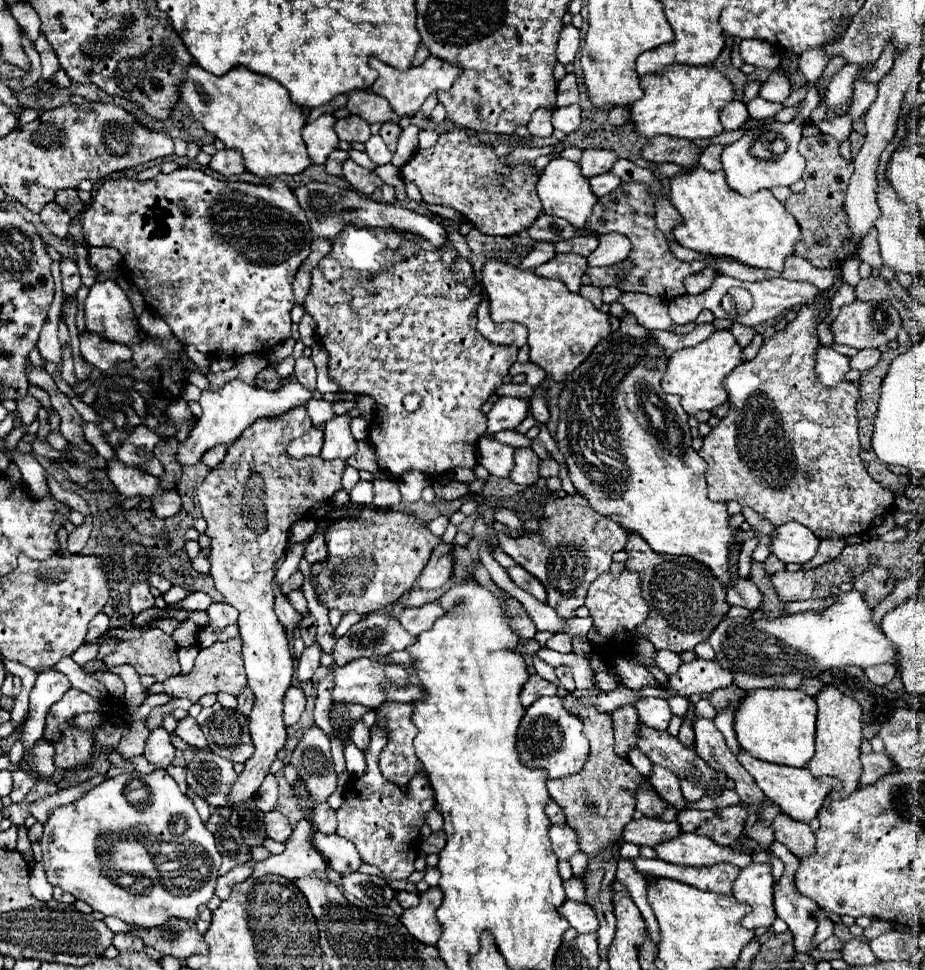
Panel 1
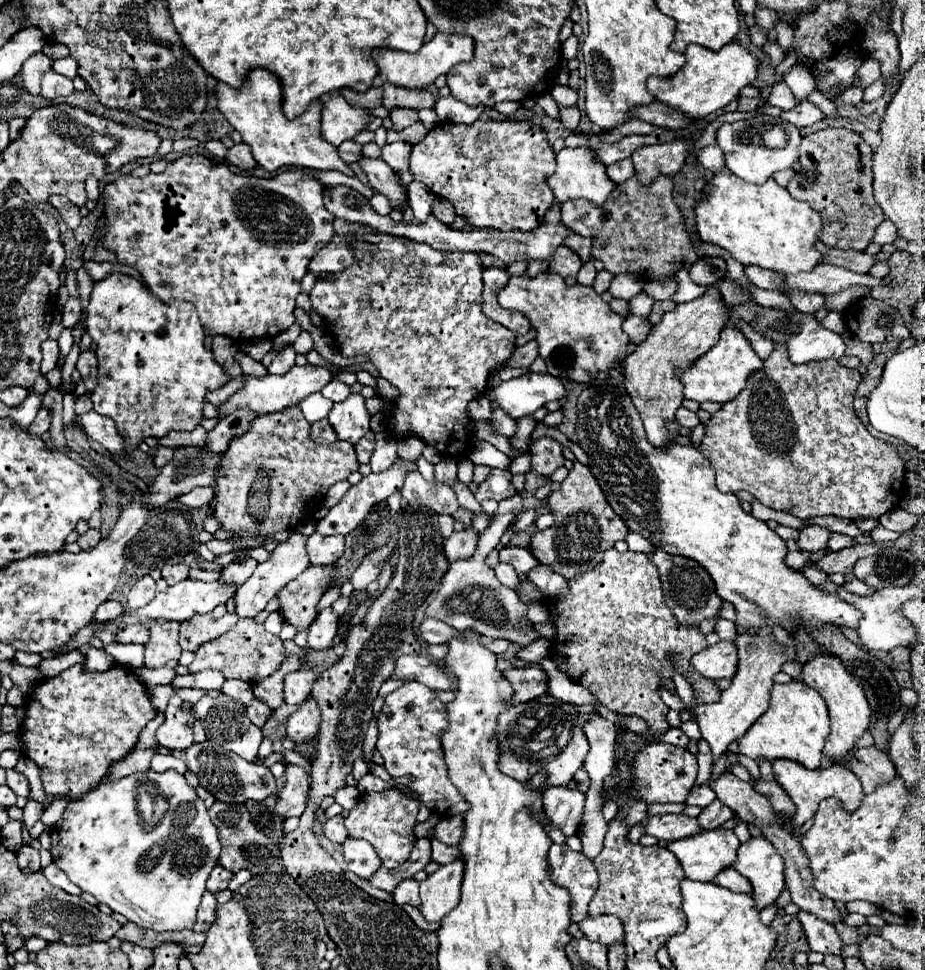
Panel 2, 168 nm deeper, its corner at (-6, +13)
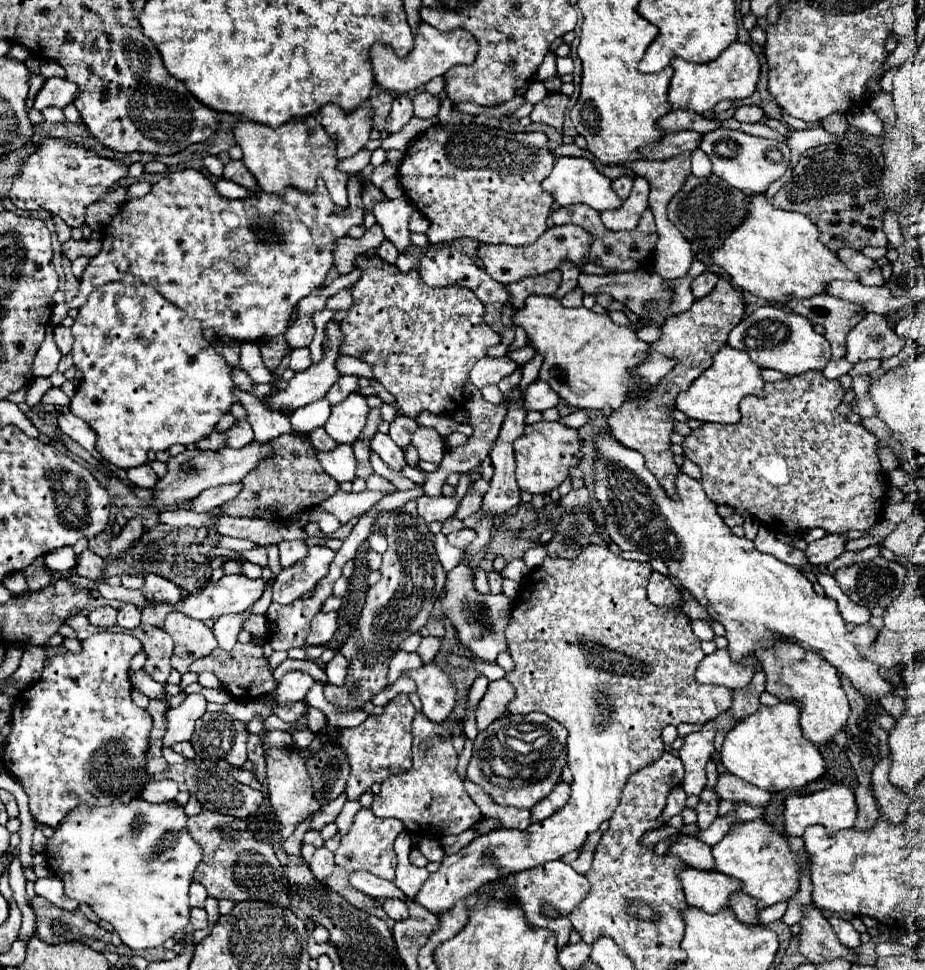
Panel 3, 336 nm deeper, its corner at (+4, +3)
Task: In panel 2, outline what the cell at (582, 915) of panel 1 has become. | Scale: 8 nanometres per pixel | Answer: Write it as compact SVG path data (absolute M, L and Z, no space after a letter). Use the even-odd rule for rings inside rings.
M600 915L600 917L586 917L580 921L582 933L596 943L612 947L616 943L624 943L624 927L616 915Z

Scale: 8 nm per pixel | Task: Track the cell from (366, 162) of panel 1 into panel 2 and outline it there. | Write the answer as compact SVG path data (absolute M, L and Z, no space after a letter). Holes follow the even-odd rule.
M388 143L382 149L382 159L392 167L392 171L400 173L400 181L404 183L404 187L408 187L414 179L410 167L408 167L408 159L410 159L410 151L412 145L410 143Z

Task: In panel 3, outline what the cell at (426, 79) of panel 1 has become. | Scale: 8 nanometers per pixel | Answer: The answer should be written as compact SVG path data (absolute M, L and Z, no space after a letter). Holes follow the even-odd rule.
M422 23L414 35L414 49L406 57L400 59L392 53L392 49L376 43L374 49L370 51L370 63L374 69L376 85L396 95L402 95L402 93L422 89L430 79L444 75L454 65L460 65L460 63L470 65L476 59L476 53L478 53L478 43L468 31L454 29L448 33L438 33L428 23Z

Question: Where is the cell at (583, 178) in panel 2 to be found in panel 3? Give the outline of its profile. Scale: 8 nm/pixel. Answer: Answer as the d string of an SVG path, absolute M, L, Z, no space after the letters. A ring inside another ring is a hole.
M560 157L560 159L556 159L552 173L542 181L542 189L548 191L560 207L584 203L596 211L608 211L608 209L620 209L620 205L622 205L622 199L618 195L614 195L614 191L610 187L610 179L604 177L602 173L598 173L596 167L584 157Z

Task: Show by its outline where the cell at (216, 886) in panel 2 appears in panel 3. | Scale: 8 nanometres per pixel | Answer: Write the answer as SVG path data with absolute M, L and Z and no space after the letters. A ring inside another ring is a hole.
M190 885L190 907L204 907L206 903L206 889L202 889L202 885Z

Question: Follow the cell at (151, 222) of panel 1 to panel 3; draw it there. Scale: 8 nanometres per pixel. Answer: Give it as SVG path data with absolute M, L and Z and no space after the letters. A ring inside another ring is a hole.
M178 169L178 171L172 171L170 175L166 175L164 179L160 179L156 185L152 185L152 191L148 195L128 199L124 203L124 207L120 209L120 213L114 215L114 219L110 221L110 225L106 227L106 237L104 237L102 251L96 257L92 257L90 263L84 269L78 295L70 303L54 305L52 323L60 323L68 315L70 309L78 309L88 299L88 295L92 291L96 291L100 285L110 283L110 281L118 281L118 283L134 285L134 287L138 287L138 285L152 285L162 297L166 297L176 307L180 307L182 311L186 311L188 317L198 319L202 323L202 329L214 329L216 335L226 335L226 337L230 337L230 339L234 339L238 343L244 343L244 341L262 341L262 339L268 339L268 337L282 335L286 331L286 325L288 325L288 319L290 319L290 313L292 313L294 305L302 297L310 295L310 291L314 291L314 287L320 287L324 283L324 279L326 279L326 273L332 269L334 241L340 239L342 235L346 235L352 225L360 225L364 221L362 183L356 175L348 180L347 193L349 205L346 209L338 209L338 205L334 205L334 201L330 201L330 195L326 193L326 187L322 183L318 183L316 193L306 193L306 191L290 187L290 189L284 191L284 195L274 195L274 193L260 191L260 195L256 195L252 199L226 199L226 197L218 195L214 183L202 171L198 171L198 169Z

